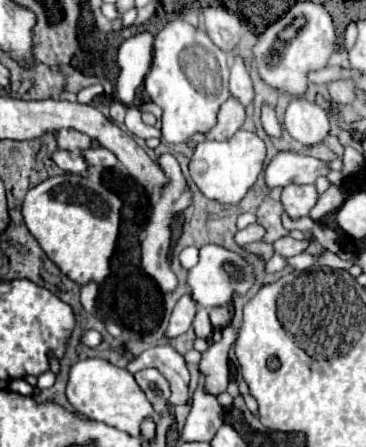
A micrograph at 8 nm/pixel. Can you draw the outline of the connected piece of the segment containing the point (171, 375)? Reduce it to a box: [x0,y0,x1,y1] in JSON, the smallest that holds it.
[127,345,189,403]

